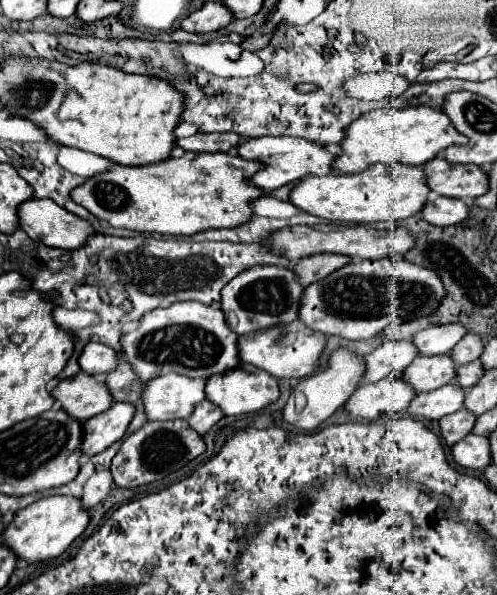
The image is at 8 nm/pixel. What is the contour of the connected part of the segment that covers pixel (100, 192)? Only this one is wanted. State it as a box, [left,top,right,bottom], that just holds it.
[72,151,262,235]

